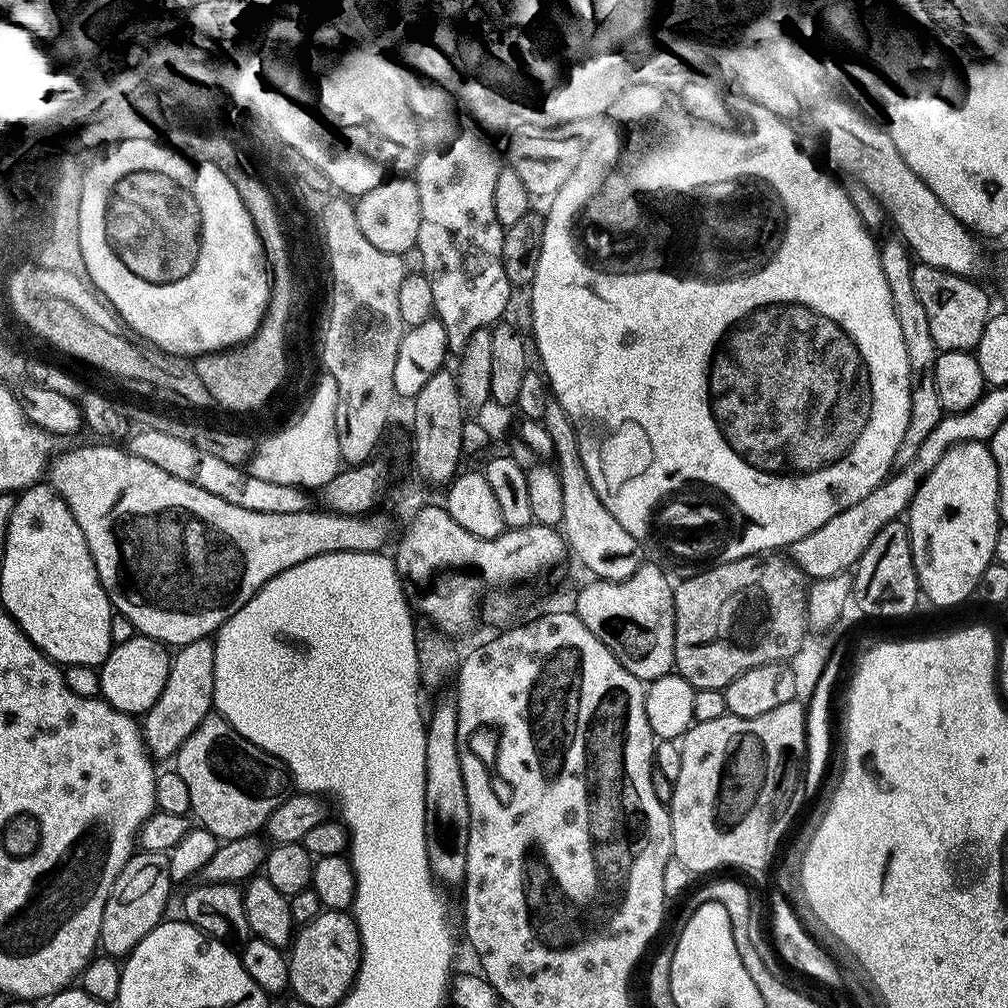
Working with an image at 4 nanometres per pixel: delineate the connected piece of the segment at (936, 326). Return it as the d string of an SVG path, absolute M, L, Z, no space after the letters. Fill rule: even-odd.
M917 263L912 269L914 290L918 292L918 298L926 309L926 319L930 321L930 338L934 338L940 352L972 352L982 338L982 330L994 308L987 294L974 281L944 268L931 268L928 264Z

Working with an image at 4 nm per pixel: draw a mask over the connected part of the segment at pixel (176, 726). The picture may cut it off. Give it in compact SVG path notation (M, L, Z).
M208 638L175 649L168 665L166 686L162 686L162 694L158 694L154 706L150 706L142 716L144 747L153 757L175 757L182 742L190 738L195 728L213 711L215 649L215 643Z

